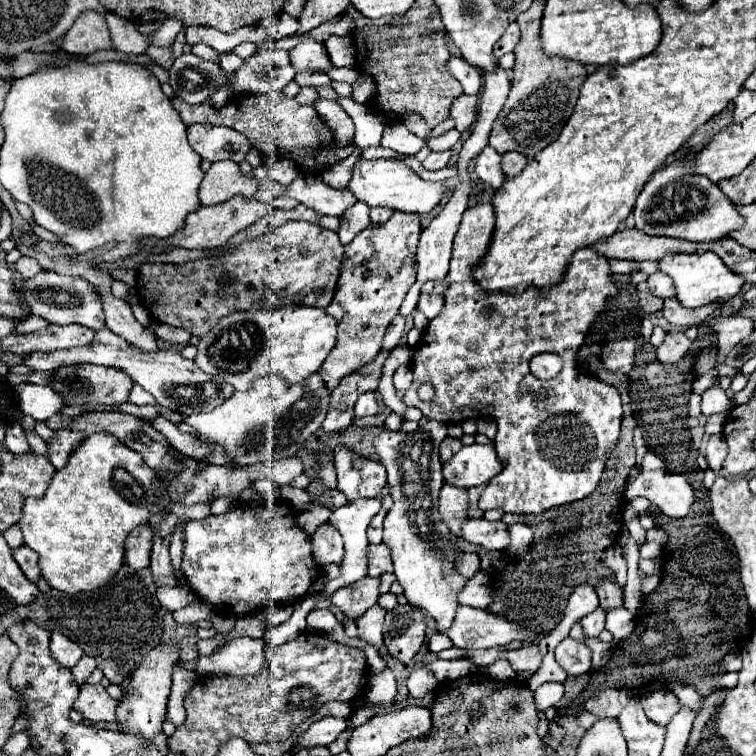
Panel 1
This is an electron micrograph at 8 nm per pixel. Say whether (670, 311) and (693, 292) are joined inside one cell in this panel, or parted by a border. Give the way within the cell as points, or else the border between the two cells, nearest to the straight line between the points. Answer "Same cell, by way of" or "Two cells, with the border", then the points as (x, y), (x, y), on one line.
Two cells, with the border (675, 298), (678, 299), (678, 301), (684, 307), (687, 308), (705, 307), (706, 305), (711, 304), (719, 304), (720, 307)

